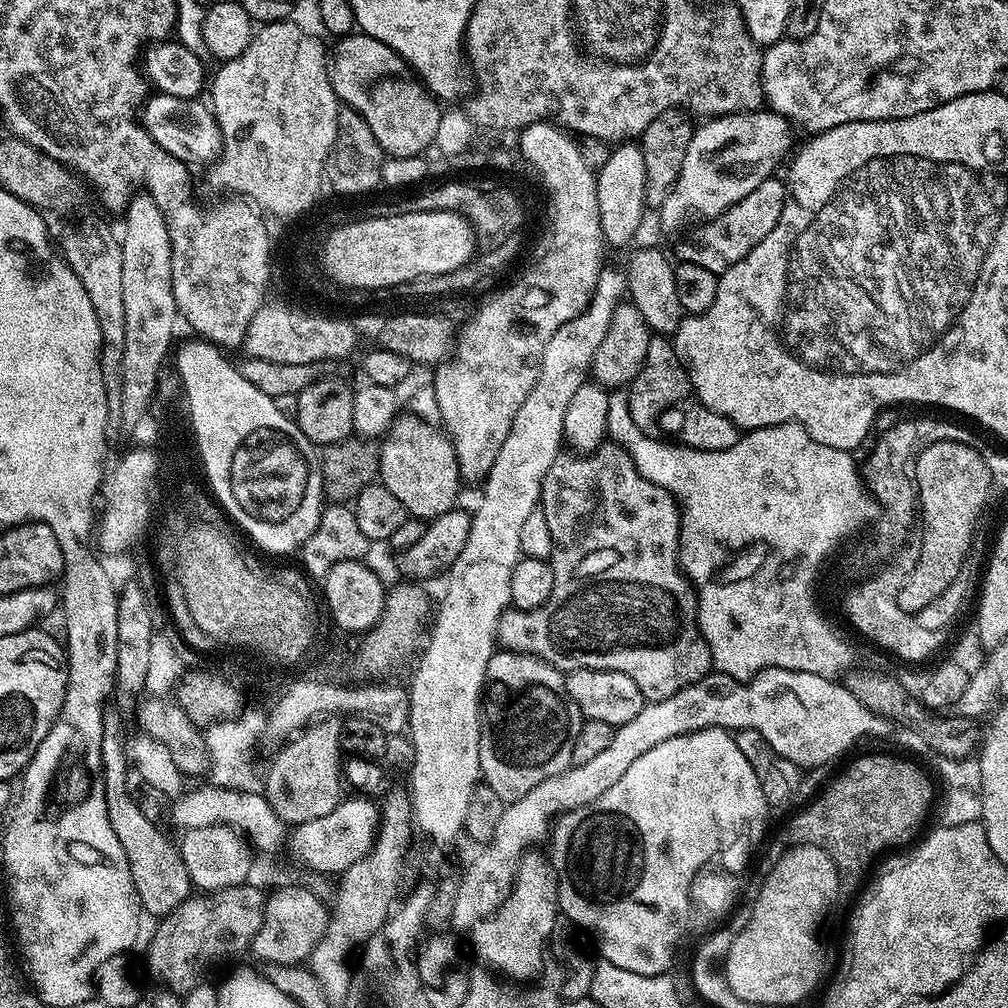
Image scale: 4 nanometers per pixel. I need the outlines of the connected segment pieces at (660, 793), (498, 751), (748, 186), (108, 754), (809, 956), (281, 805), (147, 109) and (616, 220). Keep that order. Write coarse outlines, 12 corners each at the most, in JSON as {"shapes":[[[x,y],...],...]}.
{"shapes":[[[729,729],[550,829],[560,911],[662,975],[696,864],[770,805]],[[493,651],[480,775],[505,802],[572,767],[565,673]],[[771,110],[693,131],[658,215],[721,216],[793,151]],[[104,713],[100,776],[141,909],[193,895],[180,849],[128,793],[120,720]],[[807,842],[775,857],[722,960],[753,1006],[820,980],[840,871]],[[341,721],[291,737],[263,777],[285,825],[342,799]],[[152,94],[150,138],[189,166],[211,165],[224,145],[200,98]],[[620,142],[596,172],[605,245],[636,236],[648,171],[639,143]]]}

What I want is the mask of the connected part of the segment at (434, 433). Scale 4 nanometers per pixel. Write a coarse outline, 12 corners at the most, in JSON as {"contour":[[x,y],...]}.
{"contour":[[397,415],[379,449],[379,483],[409,517],[457,507],[451,439]]}

